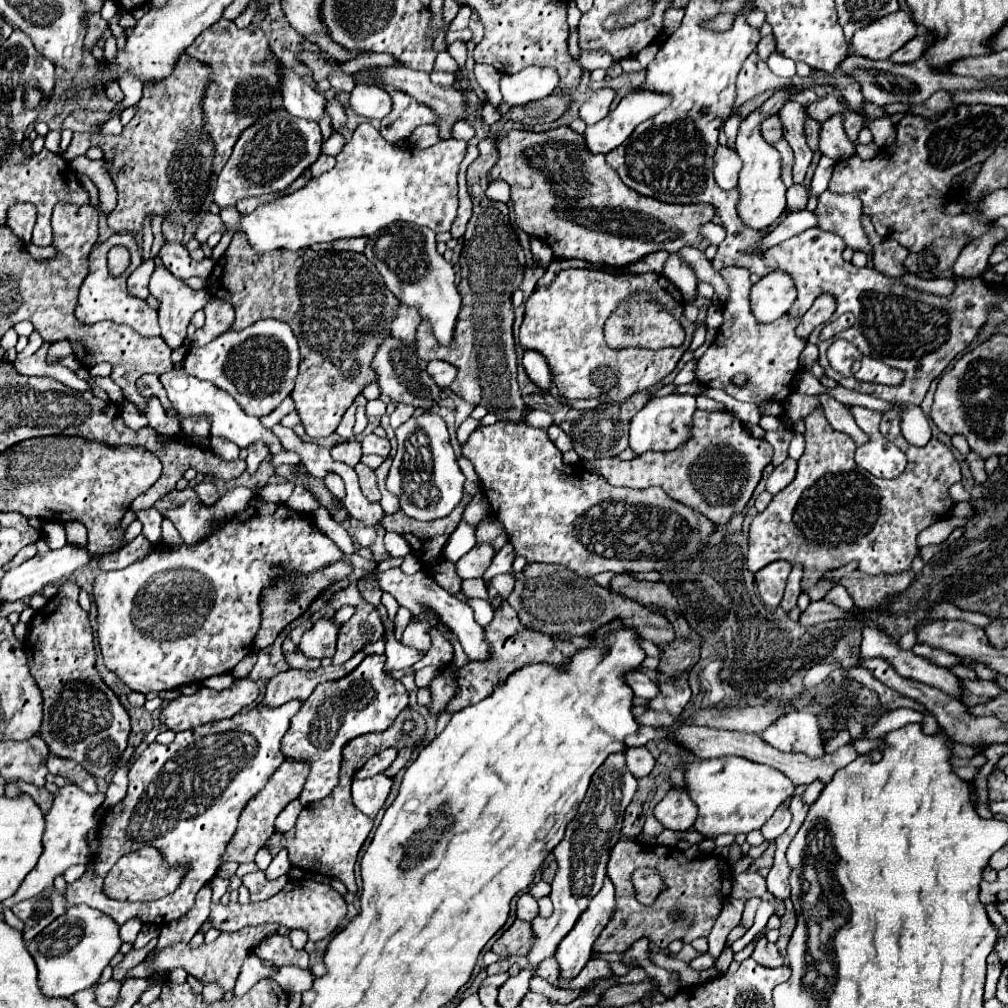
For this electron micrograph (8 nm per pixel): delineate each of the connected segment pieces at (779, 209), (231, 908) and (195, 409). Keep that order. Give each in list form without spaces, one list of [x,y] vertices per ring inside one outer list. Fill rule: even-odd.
[[[779,90],[775,92],[761,108],[753,110],[751,114],[747,114],[743,120],[741,120],[741,126],[739,126],[739,134],[737,134],[737,154],[743,162],[743,168],[741,168],[741,174],[739,174],[739,188],[741,188],[741,198],[739,198],[739,214],[741,214],[741,220],[745,224],[749,224],[749,228],[755,228],[755,230],[761,230],[761,228],[767,228],[771,226],[783,212],[785,212],[785,184],[781,182],[781,154],[769,146],[761,134],[761,124],[767,116],[775,116],[781,102],[789,96],[787,90]]]
[[[309,878],[303,880],[289,880],[285,884],[285,888],[261,902],[249,902],[249,904],[229,904],[223,906],[219,904],[211,904],[211,922],[213,928],[221,930],[221,932],[235,932],[243,926],[261,926],[261,924],[281,924],[287,928],[301,928],[309,934],[311,942],[319,942],[327,936],[333,936],[335,930],[339,928],[339,924],[343,922],[347,912],[347,904],[345,900],[331,888],[331,884],[323,884],[323,882],[315,882]]]
[[[171,370],[159,376],[163,388],[167,390],[167,396],[173,404],[173,408],[177,410],[177,414],[181,418],[207,418],[211,424],[211,438],[213,436],[221,436],[225,440],[235,442],[239,448],[247,448],[255,442],[263,442],[269,446],[271,454],[279,454],[285,452],[281,440],[273,434],[273,430],[265,428],[259,418],[255,416],[247,416],[241,406],[237,406],[237,402],[233,402],[233,398],[229,398],[229,394],[225,394],[223,390],[217,390],[217,386],[213,386],[211,382],[205,380],[197,380],[189,374],[185,374],[185,370]]]

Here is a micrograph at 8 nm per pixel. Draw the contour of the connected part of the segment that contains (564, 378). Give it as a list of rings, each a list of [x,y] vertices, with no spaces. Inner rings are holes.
[[[569,268],[559,272],[553,284],[535,290],[529,296],[525,304],[525,320],[519,332],[519,344],[525,350],[539,350],[547,358],[561,396],[599,398],[605,404],[621,404],[633,394],[649,390],[671,374],[671,370],[691,344],[693,328],[695,324],[683,316],[683,296],[665,276],[613,274],[605,270]],[[632,294],[647,294],[681,322],[687,336],[679,348],[611,350],[605,344],[603,324],[615,312],[615,308]]]

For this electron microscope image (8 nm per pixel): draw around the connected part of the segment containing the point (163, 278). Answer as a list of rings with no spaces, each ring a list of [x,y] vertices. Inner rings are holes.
[[[157,266],[155,272],[151,274],[151,280],[149,280],[149,292],[151,296],[155,296],[161,306],[159,306],[159,326],[161,326],[161,338],[171,346],[171,348],[177,348],[183,344],[185,340],[185,330],[191,322],[191,316],[201,310],[207,300],[211,298],[209,290],[207,288],[201,288],[201,290],[193,290],[189,288],[183,280],[177,280],[173,274],[169,274],[169,270],[165,270],[163,266]]]

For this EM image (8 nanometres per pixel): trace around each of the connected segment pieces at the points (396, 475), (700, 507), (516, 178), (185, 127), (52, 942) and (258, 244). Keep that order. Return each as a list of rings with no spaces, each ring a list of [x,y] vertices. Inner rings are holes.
[[[425,412],[423,416],[419,418],[411,418],[409,422],[405,422],[403,426],[399,426],[395,430],[395,436],[397,436],[397,454],[393,456],[393,466],[387,474],[387,490],[397,496],[401,500],[401,510],[415,518],[415,520],[437,520],[437,518],[445,518],[451,514],[451,510],[455,506],[459,506],[459,502],[463,500],[465,496],[465,490],[463,490],[463,484],[465,484],[465,476],[463,472],[459,470],[459,464],[457,464],[457,458],[455,458],[455,452],[449,444],[449,432],[447,432],[447,426],[443,422],[441,416],[437,414],[431,414],[431,412]]]
[[[695,410],[691,424],[691,438],[679,448],[669,452],[649,451],[629,462],[617,458],[601,458],[583,462],[587,470],[609,478],[613,486],[649,488],[659,486],[677,502],[691,506],[715,524],[727,524],[733,516],[741,514],[761,480],[763,468],[771,462],[773,448],[769,442],[753,438],[743,422],[729,410],[707,412]]]
[[[561,126],[561,128],[553,128],[553,130],[547,130],[547,132],[527,132],[527,130],[511,130],[509,134],[501,136],[497,140],[497,148],[499,148],[499,160],[497,164],[491,168],[491,180],[505,180],[509,182],[511,186],[511,200],[513,200],[513,208],[515,208],[515,216],[517,216],[517,224],[527,232],[527,234],[535,234],[539,236],[545,244],[549,244],[549,248],[553,250],[555,258],[565,258],[565,260],[583,260],[583,262],[589,262],[589,264],[601,264],[601,266],[615,266],[615,268],[625,268],[629,264],[635,264],[639,260],[643,260],[645,256],[653,254],[653,252],[659,252],[659,250],[665,250],[665,252],[677,252],[681,246],[689,244],[689,246],[695,246],[699,250],[705,250],[707,244],[703,242],[703,236],[699,234],[699,226],[705,224],[705,222],[711,222],[715,216],[717,216],[717,210],[715,206],[711,204],[665,204],[665,202],[659,202],[655,198],[649,198],[649,196],[641,196],[637,194],[635,190],[629,190],[629,186],[625,186],[619,178],[619,174],[607,166],[605,162],[605,156],[601,154],[593,154],[587,144],[585,144],[585,136],[577,134],[575,130],[571,130],[569,126]]]
[[[183,54],[173,72],[161,82],[147,82],[143,86],[143,98],[137,104],[133,120],[123,128],[119,136],[99,136],[95,146],[103,150],[103,160],[111,162],[109,176],[117,188],[117,206],[107,214],[107,224],[115,232],[133,232],[143,234],[145,218],[161,216],[179,226],[187,226],[193,218],[201,214],[201,206],[209,192],[211,166],[215,158],[213,138],[205,132],[203,116],[203,94],[211,78],[211,68],[205,62],[199,62]]]
[[[67,906],[65,914],[53,920],[41,934],[37,934],[29,944],[29,952],[39,970],[39,982],[45,996],[69,998],[79,990],[93,986],[103,968],[119,952],[123,940],[119,936],[119,926],[107,914],[101,914],[89,906]]]
[[[363,122],[353,132],[353,138],[337,154],[337,164],[331,172],[325,172],[319,178],[311,178],[309,184],[303,186],[301,190],[283,196],[271,204],[259,206],[249,216],[243,216],[239,230],[247,234],[249,244],[257,252],[269,252],[277,248],[299,250],[315,242],[373,236],[381,228],[387,228],[393,222],[415,222],[417,226],[427,226],[437,234],[449,232],[458,209],[457,177],[465,150],[467,150],[467,142],[453,140],[453,138],[441,140],[435,146],[429,146],[425,150],[415,146],[405,146],[397,150],[385,138],[381,138],[378,129],[369,122]]]

